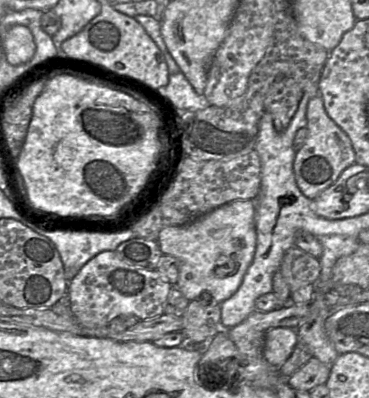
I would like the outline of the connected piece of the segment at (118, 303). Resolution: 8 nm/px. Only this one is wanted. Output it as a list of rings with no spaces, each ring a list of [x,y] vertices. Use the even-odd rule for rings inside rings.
[[[103,251],[89,260],[68,283],[67,300],[76,321],[87,328],[108,326],[121,315],[133,315],[148,320],[164,314],[164,304],[172,285],[157,270],[147,270],[126,263],[116,251]]]

